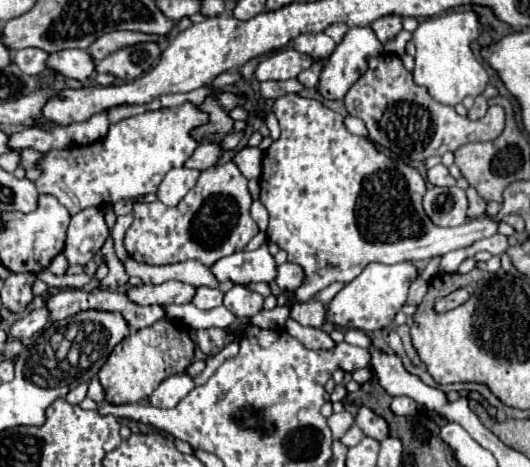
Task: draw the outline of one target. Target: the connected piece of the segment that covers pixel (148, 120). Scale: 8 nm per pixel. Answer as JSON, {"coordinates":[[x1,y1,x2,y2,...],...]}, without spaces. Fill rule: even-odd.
{"coordinates":[[184,104,176,110,146,112,142,116,112,124,106,138,90,146,52,150,46,156,36,150,22,150,22,166,42,168,42,176,36,180,36,188,42,194,52,194,60,202,64,202,66,196,76,196,76,204,64,204,74,214,86,206,104,206,122,198,136,198,138,194,154,194,164,174,170,168,182,166,192,156,198,142,190,136,190,128,204,122,206,114,198,112,198,108,192,104]]}

